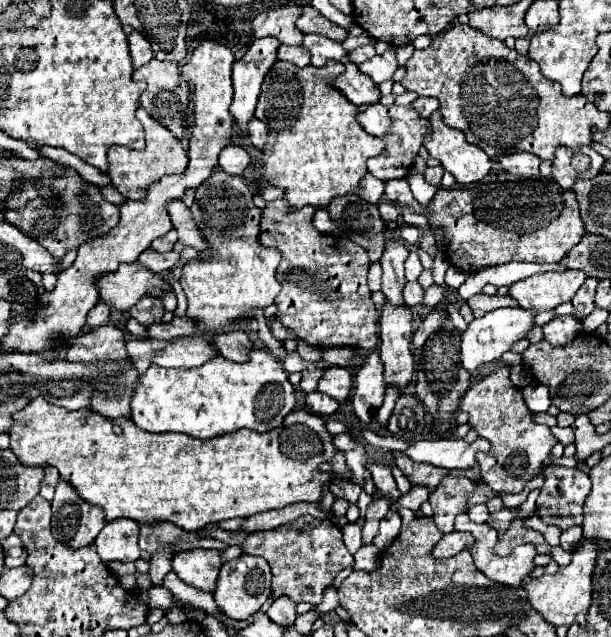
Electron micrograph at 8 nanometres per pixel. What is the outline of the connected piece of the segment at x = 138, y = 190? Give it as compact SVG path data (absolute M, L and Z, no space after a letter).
M143 108L137 110L137 118L141 120L147 136L147 148L143 152L129 150L125 146L111 146L109 148L109 176L113 180L113 186L131 200L141 200L147 194L147 186L161 180L167 174L181 174L187 168L189 156L187 148L181 144L179 138L171 134L165 126L161 126L155 118L151 118Z

